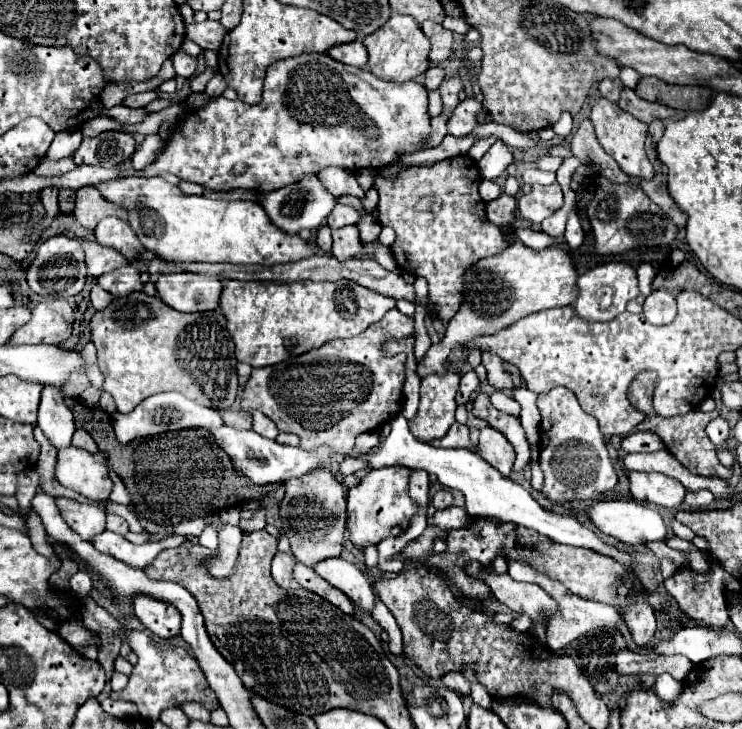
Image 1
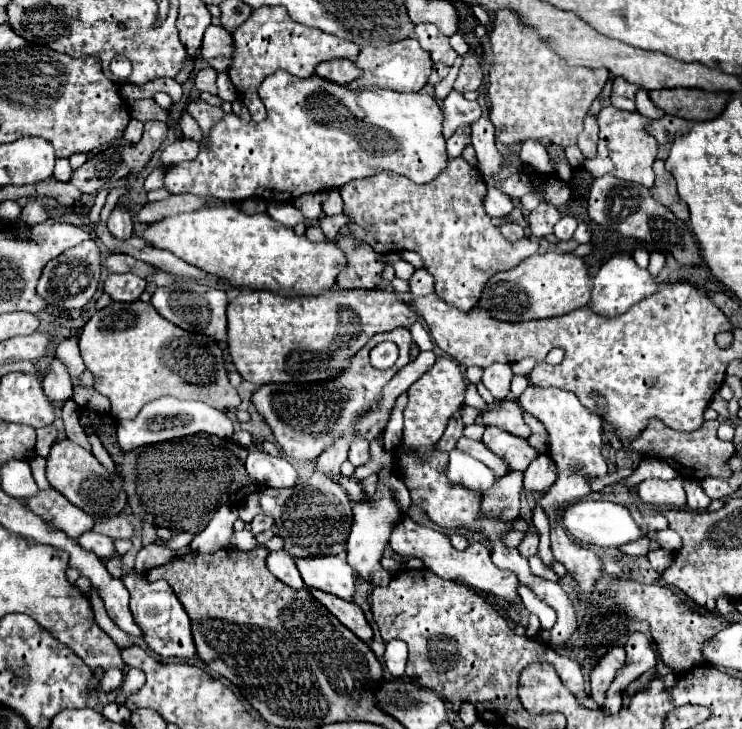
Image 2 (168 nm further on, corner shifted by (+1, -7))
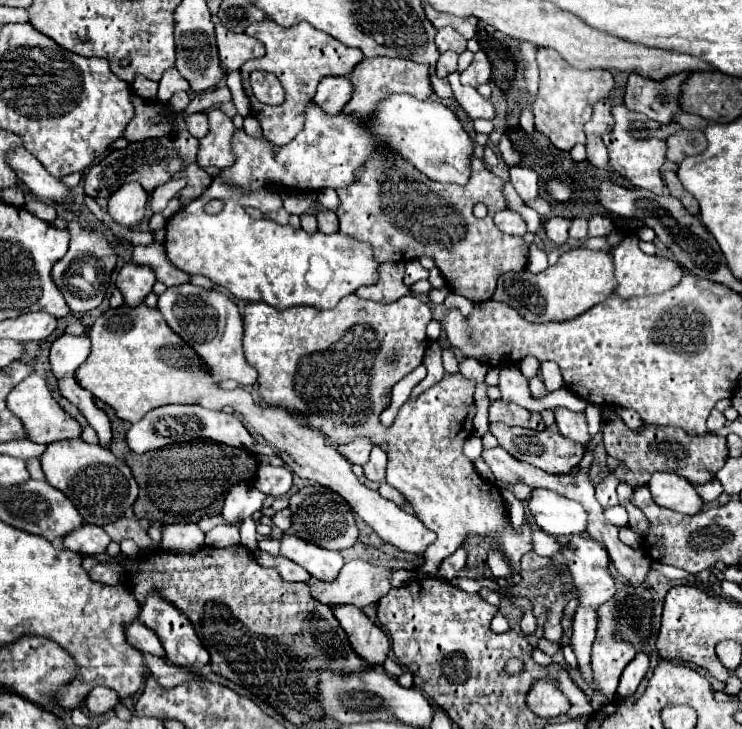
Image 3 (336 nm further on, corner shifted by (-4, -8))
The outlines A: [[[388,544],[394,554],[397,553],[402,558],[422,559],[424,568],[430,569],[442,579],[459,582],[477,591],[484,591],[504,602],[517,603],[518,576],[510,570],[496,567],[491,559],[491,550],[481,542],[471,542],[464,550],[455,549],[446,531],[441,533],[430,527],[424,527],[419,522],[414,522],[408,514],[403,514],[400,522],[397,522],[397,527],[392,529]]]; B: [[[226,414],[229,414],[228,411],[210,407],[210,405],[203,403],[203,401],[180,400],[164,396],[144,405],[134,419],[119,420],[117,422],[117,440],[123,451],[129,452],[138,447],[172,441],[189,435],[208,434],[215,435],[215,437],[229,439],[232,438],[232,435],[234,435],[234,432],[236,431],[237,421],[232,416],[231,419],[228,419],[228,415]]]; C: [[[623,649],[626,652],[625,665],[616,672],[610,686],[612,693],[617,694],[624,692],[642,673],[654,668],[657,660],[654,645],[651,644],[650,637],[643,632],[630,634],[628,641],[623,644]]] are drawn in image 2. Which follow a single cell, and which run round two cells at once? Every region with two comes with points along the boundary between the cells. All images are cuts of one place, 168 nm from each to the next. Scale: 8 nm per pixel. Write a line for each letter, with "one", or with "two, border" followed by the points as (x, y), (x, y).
A: one
B: one
C: one

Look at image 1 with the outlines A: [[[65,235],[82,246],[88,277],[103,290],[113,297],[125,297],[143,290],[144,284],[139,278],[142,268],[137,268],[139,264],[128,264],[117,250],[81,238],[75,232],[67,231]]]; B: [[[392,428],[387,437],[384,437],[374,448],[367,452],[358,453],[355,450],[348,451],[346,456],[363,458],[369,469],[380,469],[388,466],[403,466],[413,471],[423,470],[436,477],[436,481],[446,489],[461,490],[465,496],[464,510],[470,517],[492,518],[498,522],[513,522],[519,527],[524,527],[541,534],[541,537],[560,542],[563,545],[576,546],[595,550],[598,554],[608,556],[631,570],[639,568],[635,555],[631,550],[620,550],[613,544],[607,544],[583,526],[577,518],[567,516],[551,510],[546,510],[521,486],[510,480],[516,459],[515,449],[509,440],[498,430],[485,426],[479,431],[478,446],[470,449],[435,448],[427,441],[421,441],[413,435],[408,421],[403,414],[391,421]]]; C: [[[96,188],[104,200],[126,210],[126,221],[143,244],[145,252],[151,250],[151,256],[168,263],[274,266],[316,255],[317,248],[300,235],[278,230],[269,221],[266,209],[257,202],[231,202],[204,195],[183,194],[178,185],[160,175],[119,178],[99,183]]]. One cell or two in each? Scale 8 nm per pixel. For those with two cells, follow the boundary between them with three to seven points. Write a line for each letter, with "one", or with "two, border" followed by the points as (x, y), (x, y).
A: two, border (127, 263), (110, 269), (94, 281)
B: two, border (474, 448), (475, 452), (502, 476), (508, 477)
C: one

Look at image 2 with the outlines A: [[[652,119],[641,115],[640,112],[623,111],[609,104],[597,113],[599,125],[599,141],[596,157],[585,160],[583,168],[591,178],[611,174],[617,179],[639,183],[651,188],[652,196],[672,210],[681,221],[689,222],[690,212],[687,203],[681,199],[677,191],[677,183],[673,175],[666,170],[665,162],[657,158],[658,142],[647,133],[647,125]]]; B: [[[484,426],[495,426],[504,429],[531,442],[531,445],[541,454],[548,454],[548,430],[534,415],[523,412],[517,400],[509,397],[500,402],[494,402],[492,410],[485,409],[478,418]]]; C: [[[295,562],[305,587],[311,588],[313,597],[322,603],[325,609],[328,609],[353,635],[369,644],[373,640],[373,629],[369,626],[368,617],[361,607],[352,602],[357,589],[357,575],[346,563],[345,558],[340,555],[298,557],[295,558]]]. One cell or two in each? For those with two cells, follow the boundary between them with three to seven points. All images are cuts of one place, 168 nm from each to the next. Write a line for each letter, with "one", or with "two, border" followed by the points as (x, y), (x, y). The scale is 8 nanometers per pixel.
A: two, border (656, 157), (652, 163), (654, 182), (651, 188)
B: two, border (523, 412), (522, 418), (530, 430), (527, 439)
C: two, border (311, 588), (324, 590), (351, 602)

